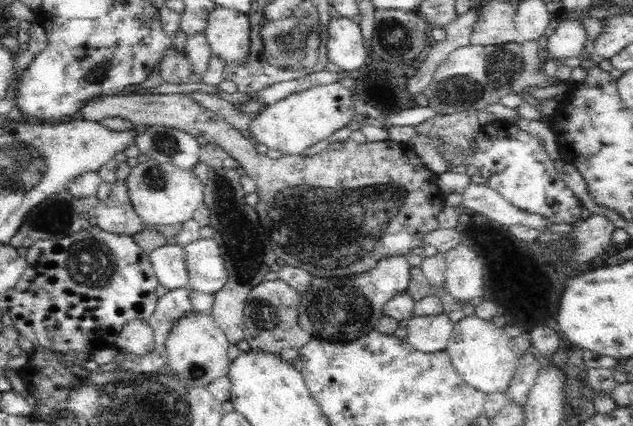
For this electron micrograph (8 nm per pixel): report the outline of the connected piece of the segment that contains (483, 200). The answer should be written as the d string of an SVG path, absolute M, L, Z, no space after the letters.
M471 183L462 193L463 199L461 205L464 208L471 208L480 215L485 214L487 218L499 222L506 228L513 224L523 224L535 230L543 230L549 225L545 216L541 214L529 213L518 209L515 205L507 202L501 194L493 191L489 186L483 184Z

